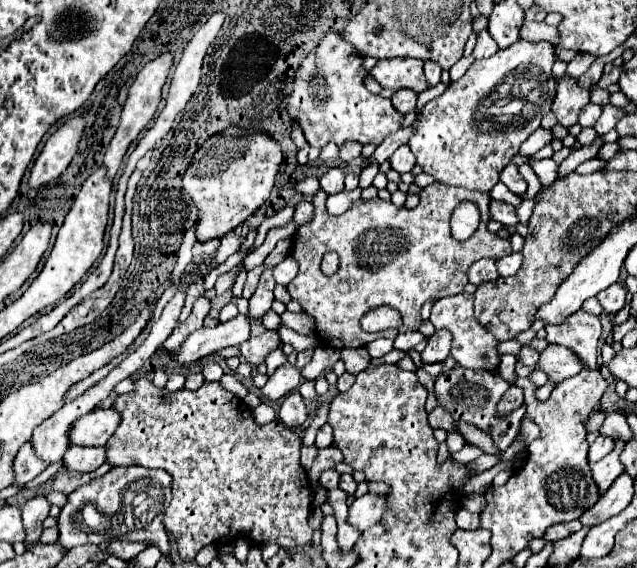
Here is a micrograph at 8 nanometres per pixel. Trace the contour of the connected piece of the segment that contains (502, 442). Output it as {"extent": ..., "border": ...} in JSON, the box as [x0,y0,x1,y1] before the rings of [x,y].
{"extent":[433,366,525,452],"border":[[[455,366],[449,372],[441,372],[435,378],[435,386],[433,386],[439,406],[443,406],[447,412],[451,412],[455,420],[463,420],[467,424],[473,424],[473,426],[489,432],[495,438],[495,444],[501,452],[507,450],[511,446],[511,442],[517,438],[521,420],[525,414],[525,404],[523,404],[517,410],[513,410],[511,414],[497,418],[497,404],[499,404],[501,396],[505,394],[505,388],[507,388],[507,382],[497,372],[469,370],[469,368],[461,368],[461,366]]]}

